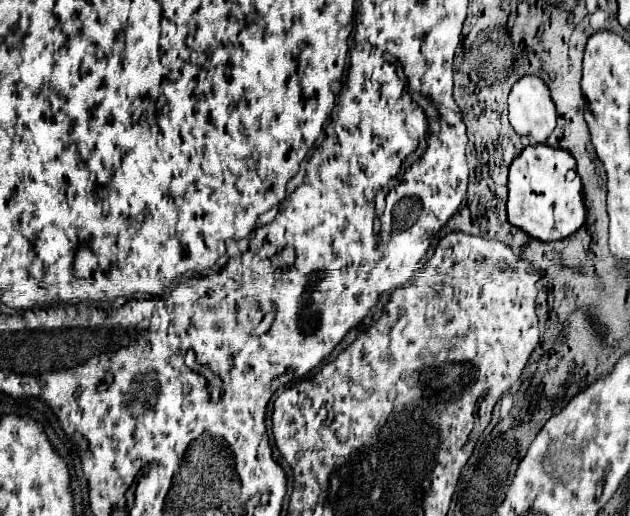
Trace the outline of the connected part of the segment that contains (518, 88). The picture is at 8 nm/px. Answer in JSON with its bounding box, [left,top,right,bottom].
[507,75,557,143]

